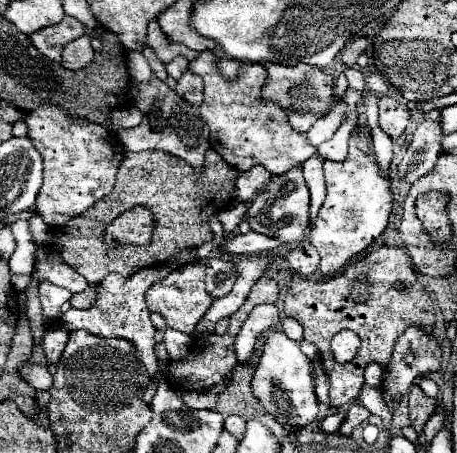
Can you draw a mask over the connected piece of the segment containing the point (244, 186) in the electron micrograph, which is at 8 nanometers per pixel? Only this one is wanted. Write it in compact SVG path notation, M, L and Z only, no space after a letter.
M255 166L253 170L247 170L247 172L241 172L237 182L235 182L235 198L241 200L241 202L249 202L257 192L261 192L267 184L271 182L271 174L261 168L261 166Z

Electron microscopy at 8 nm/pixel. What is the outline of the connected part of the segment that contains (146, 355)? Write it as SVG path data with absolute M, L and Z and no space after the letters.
M151 266L151 268L143 268L139 270L135 276L121 276L121 274L109 274L101 280L101 284L97 284L97 302L93 308L89 310L67 310L61 316L61 324L67 330L87 330L99 338L125 338L129 342L133 342L133 346L137 348L137 354L141 358L141 362L145 364L147 372L151 376L157 374L157 358L155 358L155 328L149 320L149 310L145 304L145 290L155 284L155 280L165 278L171 272L169 266Z

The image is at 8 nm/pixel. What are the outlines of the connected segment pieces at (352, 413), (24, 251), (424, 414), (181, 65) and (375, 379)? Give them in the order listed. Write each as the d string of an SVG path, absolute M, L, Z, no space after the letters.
M351 404L349 414L347 414L347 418L345 418L343 426L339 428L339 432L341 432L341 434L345 434L345 436L351 436L351 430L353 430L357 424L363 424L367 418L369 418L369 414L363 414L363 408L361 408L361 406Z
M17 220L11 224L13 236L17 240L17 248L9 258L9 268L13 274L31 274L35 266L35 242L29 232L27 220Z
M415 384L409 388L407 394L409 400L409 416L413 420L415 426L419 426L417 430L421 430L421 426L431 418L431 414L435 412L435 398L429 398L421 392L421 388Z
M177 56L175 60L171 60L171 62L167 64L167 74L169 74L169 76L173 76L175 80L179 80L179 78L187 72L187 64L189 64L189 62L187 62L185 58Z
M369 364L365 368L365 384L383 392L383 386L381 386L383 384L383 368L379 364Z

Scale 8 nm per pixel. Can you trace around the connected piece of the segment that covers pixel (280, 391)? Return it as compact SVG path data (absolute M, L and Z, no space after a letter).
M273 332L267 336L263 346L263 356L253 374L253 392L261 402L263 412L273 414L281 424L291 424L303 428L313 422L319 414L319 402L315 396L315 378L313 378L311 360L299 350L299 342L285 336L285 332Z

